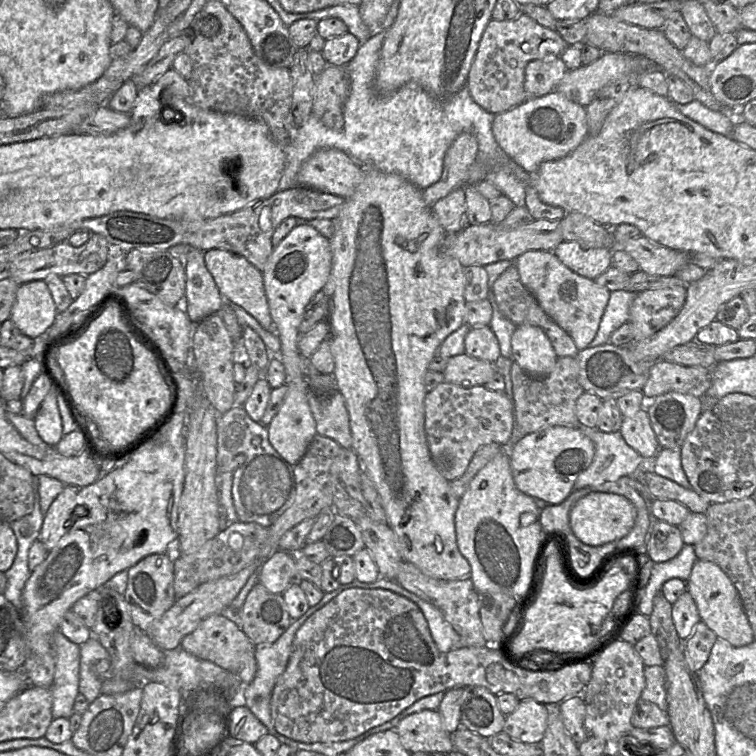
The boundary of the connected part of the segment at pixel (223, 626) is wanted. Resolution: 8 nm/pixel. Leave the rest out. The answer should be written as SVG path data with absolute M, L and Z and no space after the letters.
M221 614L207 617L192 633L183 638L180 648L231 672L245 685L251 683L256 675L256 646L240 629L236 619L228 619Z

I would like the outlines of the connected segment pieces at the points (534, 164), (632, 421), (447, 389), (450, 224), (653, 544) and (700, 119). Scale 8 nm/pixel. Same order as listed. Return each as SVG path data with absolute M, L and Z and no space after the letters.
M552 91L496 114L492 131L501 149L526 172L534 175L542 163L565 157L588 136L586 109L560 92Z
M646 408L634 416L623 418L620 433L625 442L646 462L651 462L660 450Z
M442 382L426 394L424 407L424 426L431 459L438 472L450 482L463 476L474 453L480 447L491 443L506 446L511 439L514 428L514 405L504 392L489 390L484 385L462 387Z
M458 188L431 206L446 232L460 232L467 224L464 188Z
M656 521L647 544L647 556L654 562L666 562L679 554L684 546L678 526L665 521Z
M695 99L687 104L675 105L684 116L713 132L731 137L736 122L736 117L733 112L711 110Z

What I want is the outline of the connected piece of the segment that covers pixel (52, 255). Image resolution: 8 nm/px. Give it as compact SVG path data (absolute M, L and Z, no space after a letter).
M92 234L90 239L79 247L74 247L65 240L49 248L22 253L10 263L6 275L18 285L35 280L44 281L51 274L60 277L69 274L88 276L105 265L111 252L112 246L104 236Z

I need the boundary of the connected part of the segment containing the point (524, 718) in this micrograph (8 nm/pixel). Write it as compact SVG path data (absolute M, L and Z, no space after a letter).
M535 700L520 701L517 708L506 715L503 732L526 744L540 744L548 725L549 706Z

